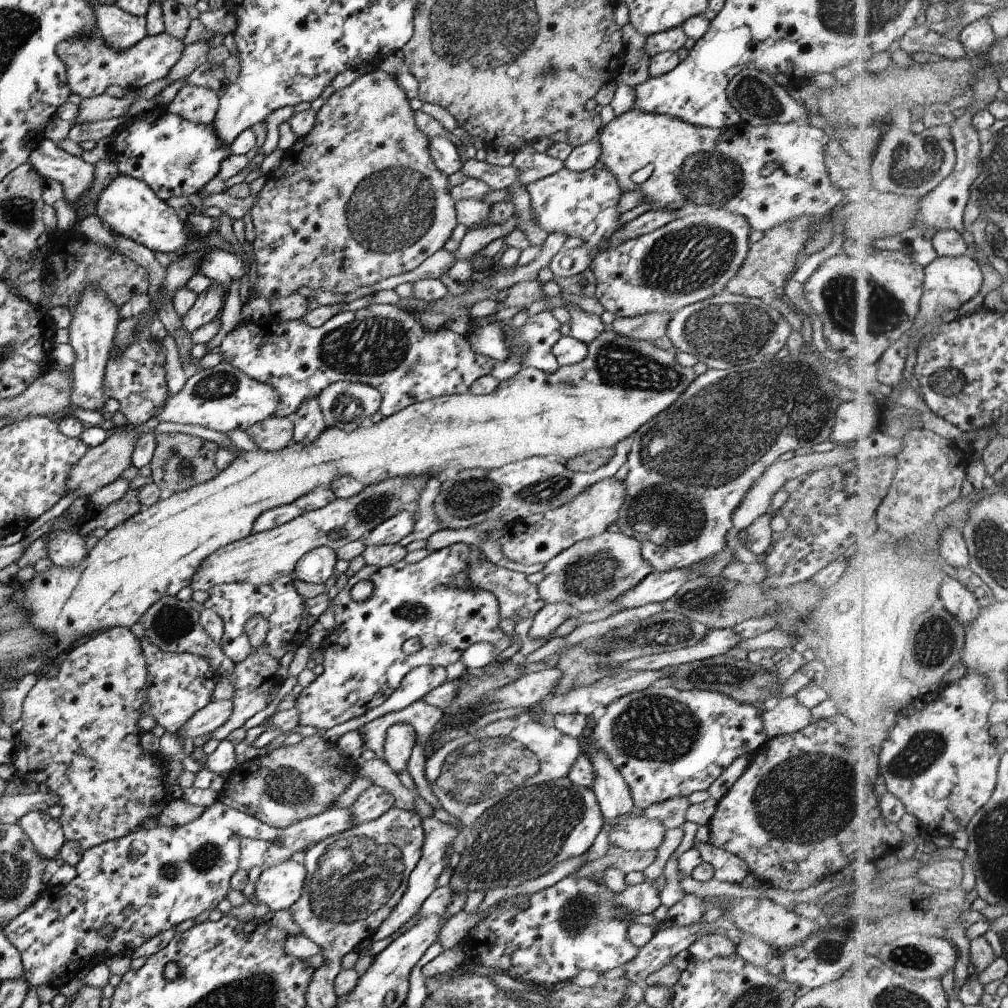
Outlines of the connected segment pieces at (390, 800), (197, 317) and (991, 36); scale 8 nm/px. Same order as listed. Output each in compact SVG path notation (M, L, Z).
M369 785L363 792L356 796L350 806L352 824L363 825L369 821L379 818L394 806L394 798L390 792L377 785Z
M211 281L210 287L196 294L191 308L180 317L182 329L190 334L202 324L213 320L215 316L219 315L222 308L221 302L223 302L221 298L223 298L225 290L220 282Z
M982 16L966 24L959 31L958 40L968 51L981 56L988 53L991 44L997 38L988 16Z

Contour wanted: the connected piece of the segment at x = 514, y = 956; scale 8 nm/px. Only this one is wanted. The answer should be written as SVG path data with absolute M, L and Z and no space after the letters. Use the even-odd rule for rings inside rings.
M572 874L563 877L550 887L530 894L525 908L519 908L511 899L505 898L494 907L491 906L490 911L467 929L459 940L465 965L473 960L479 961L481 966L497 968L499 972L505 972L507 976L542 992L571 980L582 969L596 973L611 970L637 954L638 948L630 943L626 930L630 926L632 916L650 914L660 905L658 893L655 885L647 881L626 885L622 892L613 893L604 883L594 882L592 877L576 877ZM619 910L624 910L628 914L619 919L616 916Z

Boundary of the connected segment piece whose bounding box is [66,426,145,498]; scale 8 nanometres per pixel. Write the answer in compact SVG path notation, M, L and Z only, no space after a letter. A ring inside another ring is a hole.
M131 426L123 430L113 430L107 433L106 438L99 445L89 447L86 453L75 463L75 466L71 467L66 480L68 492L78 490L80 496L88 498L98 488L119 479L121 472L131 466L131 452L133 452L135 440L141 433L145 433L145 431Z

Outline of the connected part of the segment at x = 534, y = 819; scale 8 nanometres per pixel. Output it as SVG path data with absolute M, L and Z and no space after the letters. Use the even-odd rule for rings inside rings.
M566 776L538 785L508 789L505 797L481 813L471 829L463 829L457 847L459 861L453 873L464 876L468 892L477 889L486 892L500 886L517 886L525 880L545 874L555 864L587 851L593 844L593 838L601 830L603 820L592 789L577 786Z

